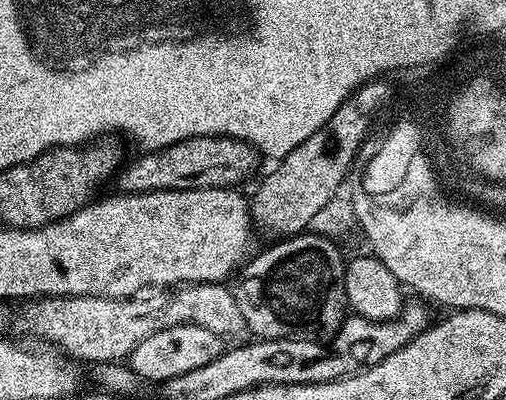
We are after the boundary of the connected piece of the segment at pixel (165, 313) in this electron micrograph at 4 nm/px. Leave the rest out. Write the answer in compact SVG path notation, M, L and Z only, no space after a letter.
M208 281L198 285L179 285L157 291L154 297L138 295L136 297L39 297L28 302L29 305L21 313L21 321L29 333L42 337L42 342L56 347L62 353L78 362L96 363L99 361L120 361L128 358L129 352L147 335L155 335L155 331L163 331L167 327L194 325L207 327L207 331L215 331L219 338L228 338L228 333L246 332L247 326L239 311L236 292L228 284Z

